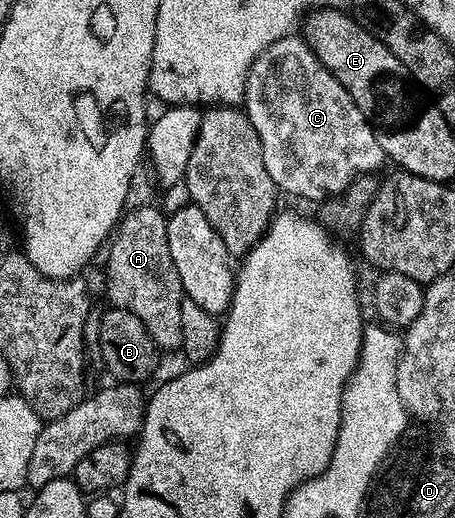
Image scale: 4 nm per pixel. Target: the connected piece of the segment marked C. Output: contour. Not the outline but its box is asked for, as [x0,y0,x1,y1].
[243,36,387,204]

